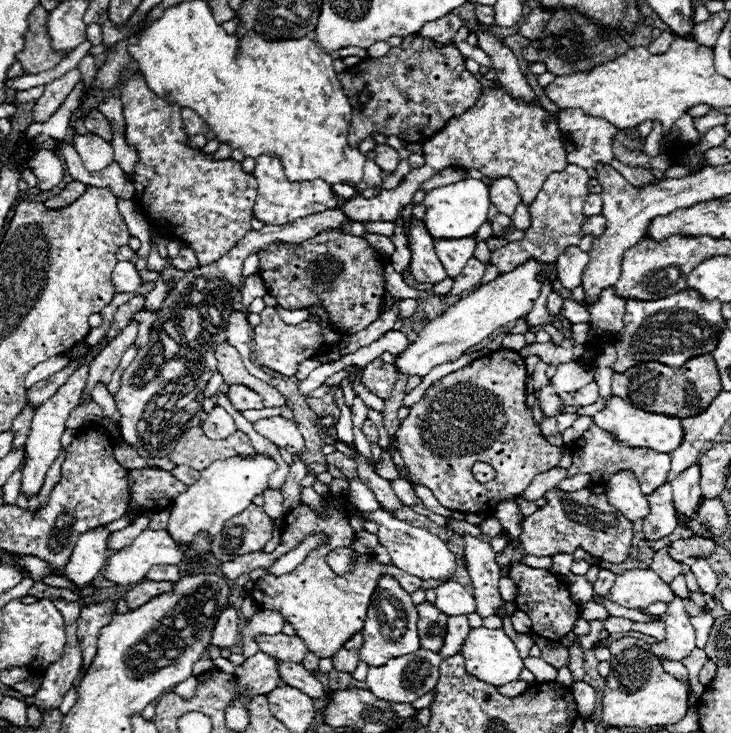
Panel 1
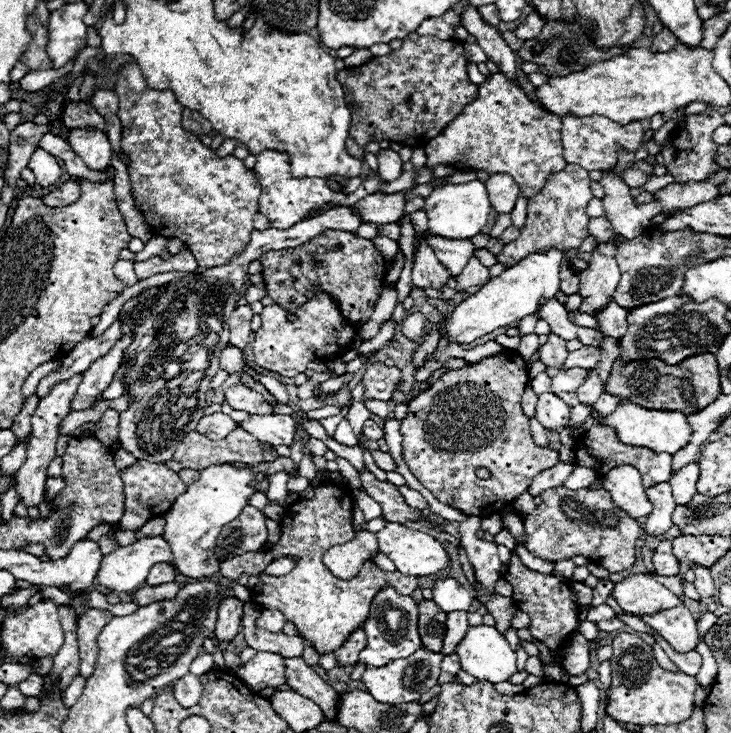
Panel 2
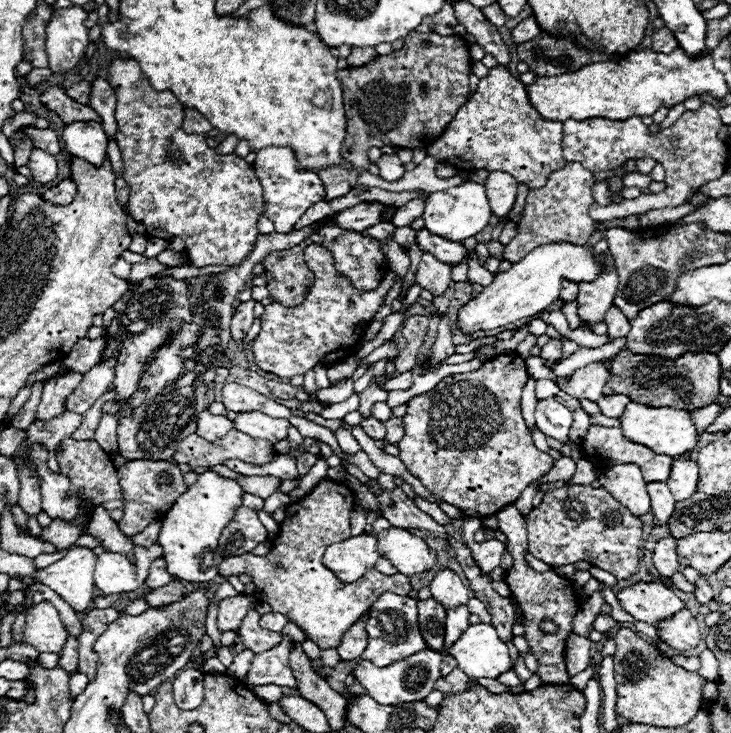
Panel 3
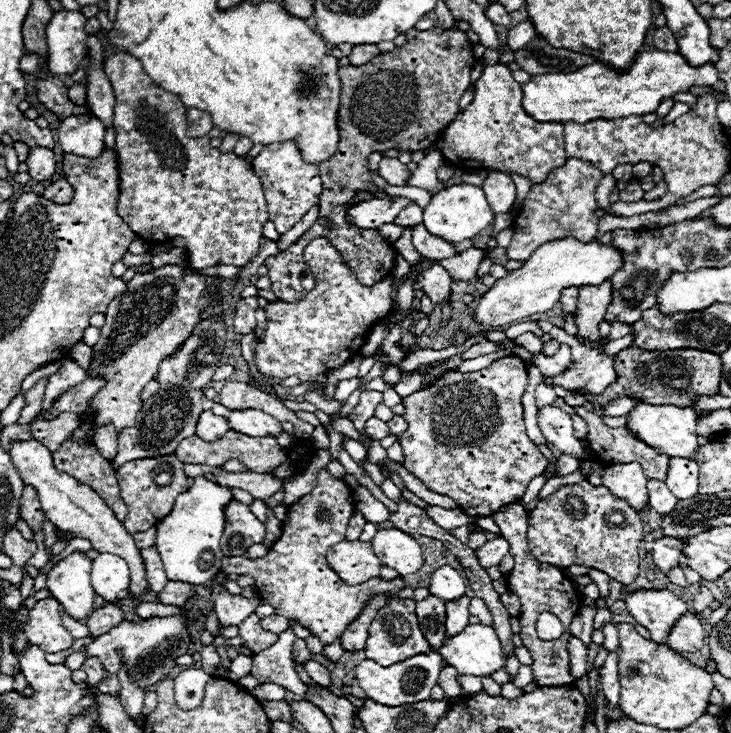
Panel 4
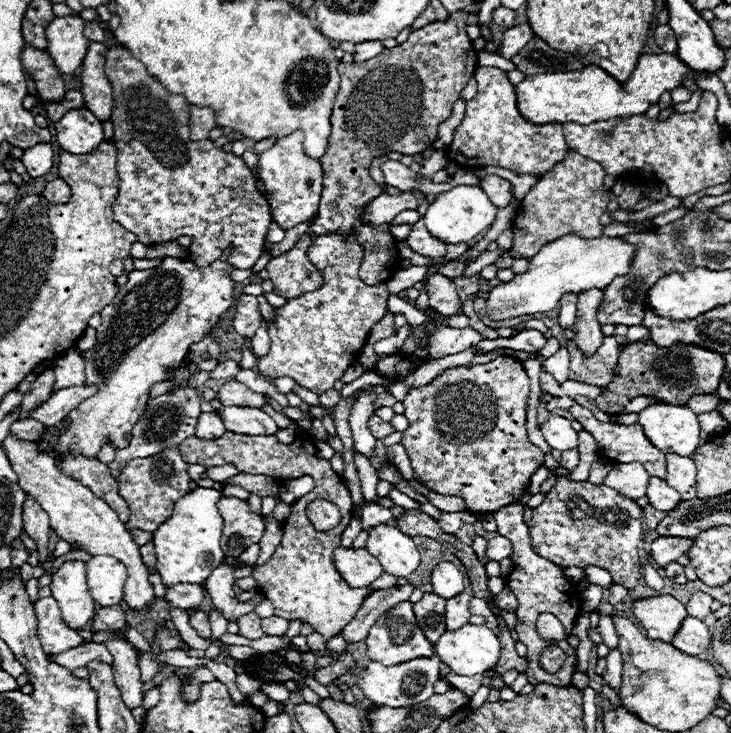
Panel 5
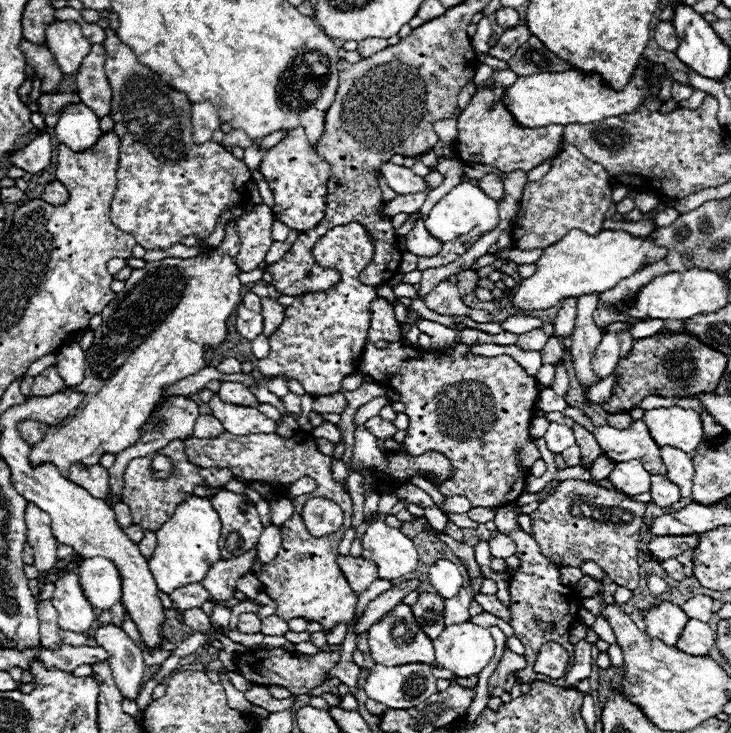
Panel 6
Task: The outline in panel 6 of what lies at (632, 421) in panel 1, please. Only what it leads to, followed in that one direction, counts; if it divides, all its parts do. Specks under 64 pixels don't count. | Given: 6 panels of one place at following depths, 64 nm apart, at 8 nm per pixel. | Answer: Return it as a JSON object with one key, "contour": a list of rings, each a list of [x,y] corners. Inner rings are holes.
{"contour":[[[680,406],[652,408],[644,412],[642,422],[648,426],[652,440],[660,448],[672,446],[686,454],[692,454],[702,444],[702,420],[694,410],[686,410]]]}

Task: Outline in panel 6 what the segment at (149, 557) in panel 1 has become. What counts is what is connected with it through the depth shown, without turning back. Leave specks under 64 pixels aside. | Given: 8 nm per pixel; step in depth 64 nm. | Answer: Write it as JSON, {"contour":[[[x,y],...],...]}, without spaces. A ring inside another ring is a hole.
{"contour":[[[104,556],[80,562],[80,582],[94,610],[102,612],[122,600],[122,578],[116,564]]]}

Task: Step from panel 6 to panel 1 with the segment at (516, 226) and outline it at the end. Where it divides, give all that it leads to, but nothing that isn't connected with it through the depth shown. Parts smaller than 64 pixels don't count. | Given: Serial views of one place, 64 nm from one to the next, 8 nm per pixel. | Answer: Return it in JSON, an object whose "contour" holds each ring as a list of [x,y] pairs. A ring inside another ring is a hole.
{"contour":[[[568,164],[568,168],[564,172],[556,172],[552,176],[548,176],[548,180],[544,182],[540,194],[536,196],[536,200],[528,206],[530,212],[530,222],[532,226],[526,230],[524,240],[520,242],[510,242],[504,248],[498,248],[490,254],[490,264],[494,264],[500,274],[504,272],[512,272],[514,268],[522,266],[528,258],[546,262],[546,264],[554,264],[556,258],[564,252],[566,246],[576,246],[580,242],[580,238],[584,236],[580,232],[586,216],[582,214],[584,208],[584,200],[590,194],[588,192],[588,172],[584,168],[572,166]]]}

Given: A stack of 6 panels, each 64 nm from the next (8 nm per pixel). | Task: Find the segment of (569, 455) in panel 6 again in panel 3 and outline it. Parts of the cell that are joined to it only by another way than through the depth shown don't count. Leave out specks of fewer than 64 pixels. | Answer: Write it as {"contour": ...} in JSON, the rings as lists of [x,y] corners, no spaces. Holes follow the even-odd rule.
{"contour":[[[558,458],[556,464],[544,476],[538,478],[538,482],[540,482],[540,486],[544,486],[548,482],[560,482],[560,480],[566,482],[568,478],[574,476],[574,472],[576,472],[576,462],[572,458]]]}

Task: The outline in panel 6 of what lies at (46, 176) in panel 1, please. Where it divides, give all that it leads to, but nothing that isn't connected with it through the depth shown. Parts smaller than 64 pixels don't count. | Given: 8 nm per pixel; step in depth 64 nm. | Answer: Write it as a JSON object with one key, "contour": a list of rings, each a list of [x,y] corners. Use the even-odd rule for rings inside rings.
{"contour":[[[44,132],[22,150],[16,150],[16,154],[10,156],[10,164],[30,174],[40,174],[50,166],[50,158],[52,158],[52,142],[50,136]]]}

